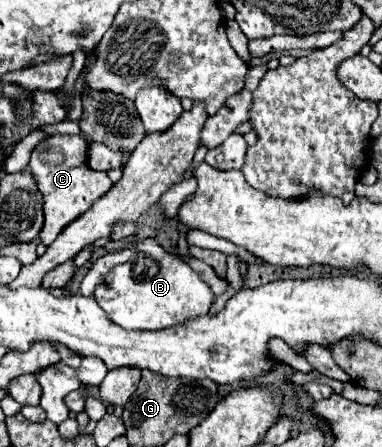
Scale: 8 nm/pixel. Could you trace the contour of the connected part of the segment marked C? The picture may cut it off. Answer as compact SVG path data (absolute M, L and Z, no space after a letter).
M55 134L49 136L47 140L39 142L35 150L31 152L31 172L37 182L39 192L43 194L45 200L45 224L41 230L41 242L47 246L57 238L57 234L71 222L75 220L81 212L89 210L91 204L103 196L113 182L105 172L97 172L89 168L87 164L87 154L89 154L89 142L83 136L63 136Z

